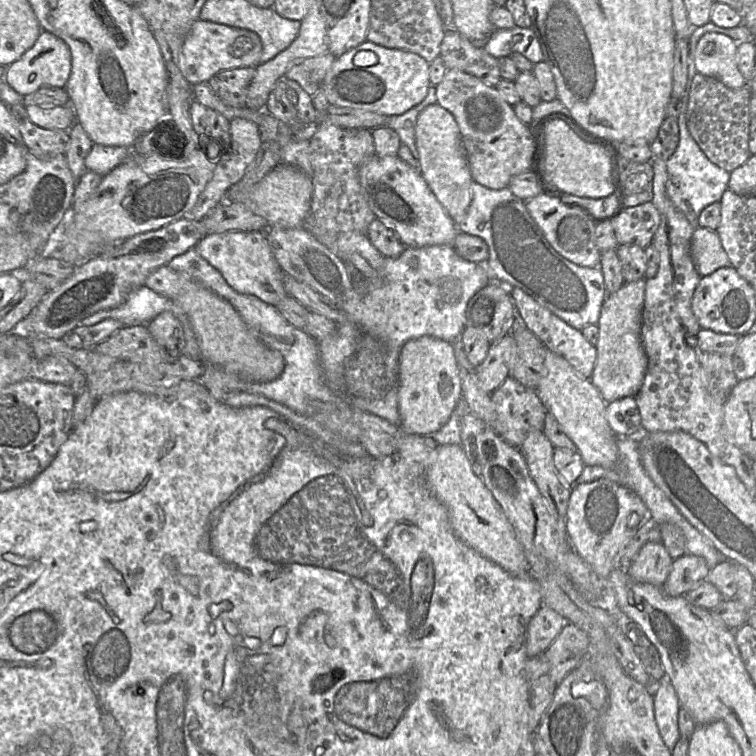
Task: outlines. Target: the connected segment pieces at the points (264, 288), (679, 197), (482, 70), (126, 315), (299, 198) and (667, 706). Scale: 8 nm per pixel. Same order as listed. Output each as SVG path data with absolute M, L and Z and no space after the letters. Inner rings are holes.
M262 231L208 234L198 242L196 249L237 292L254 295L276 307L282 299L288 296L283 284L284 272L272 253L266 234Z
M687 111L681 112L677 122L679 143L675 152L666 161L666 191L676 208L686 216L694 228L697 228L702 210L714 202L720 202L723 193L729 188L730 173L711 162L693 139L687 127Z
M456 30L446 31L440 55L449 69L462 70L487 85L495 87L502 79L498 59Z
M143 285L133 289L121 305L96 312L82 320L81 324L92 326L104 319L112 318L119 321L122 327L146 325L164 311L172 312L179 320L180 314L187 317L171 299Z
M280 163L257 182L248 194L248 198L241 202L253 212L263 217L268 228L290 229L300 228L310 211L313 194L313 184L310 176L296 166Z
M671 681L659 683L654 694L655 721L665 745L672 751L680 739L678 712L681 706Z

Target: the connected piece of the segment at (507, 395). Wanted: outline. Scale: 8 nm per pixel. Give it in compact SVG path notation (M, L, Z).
M508 376L500 387L491 393L491 399L496 407L494 431L511 445L519 448L531 431L542 431L548 411L536 389L527 388L512 376Z

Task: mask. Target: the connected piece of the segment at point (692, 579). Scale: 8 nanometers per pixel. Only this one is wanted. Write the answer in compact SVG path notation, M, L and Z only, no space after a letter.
M686 554L674 559L663 590L672 597L685 595L700 582L707 580L711 569L706 561L695 555Z

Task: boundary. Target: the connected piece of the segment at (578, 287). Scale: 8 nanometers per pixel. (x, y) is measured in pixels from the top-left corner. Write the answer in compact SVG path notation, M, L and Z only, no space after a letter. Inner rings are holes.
M473 180L471 192L471 204L457 227L459 232L485 241L489 250L486 264L492 275L508 287L522 289L541 306L577 330L598 324L607 296L600 268L579 266L560 255L529 214L526 202L509 187L494 190Z

